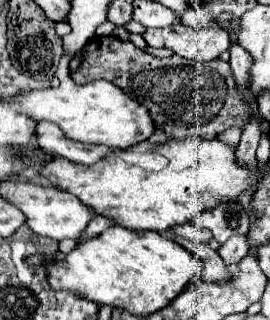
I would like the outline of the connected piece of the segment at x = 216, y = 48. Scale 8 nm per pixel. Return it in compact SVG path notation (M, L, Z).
M185 25L165 27L165 29L147 29L143 39L149 47L167 47L191 61L207 63L217 59L223 51L231 47L231 37L225 29L191 29Z

